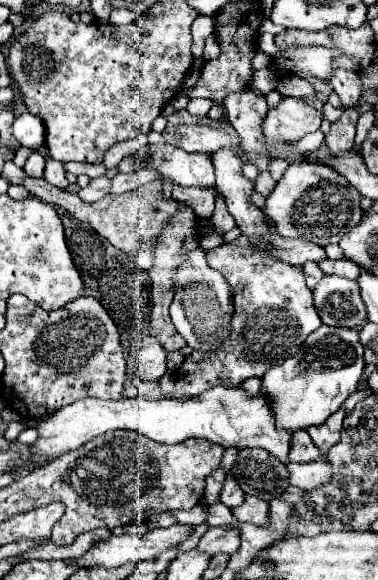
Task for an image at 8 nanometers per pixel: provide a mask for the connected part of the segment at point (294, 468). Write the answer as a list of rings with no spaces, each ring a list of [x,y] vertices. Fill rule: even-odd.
[[[324,460],[302,462],[302,464],[288,462],[286,468],[290,474],[288,476],[290,486],[298,486],[302,490],[312,490],[316,486],[322,486],[330,478],[330,470],[328,470],[328,464]]]

